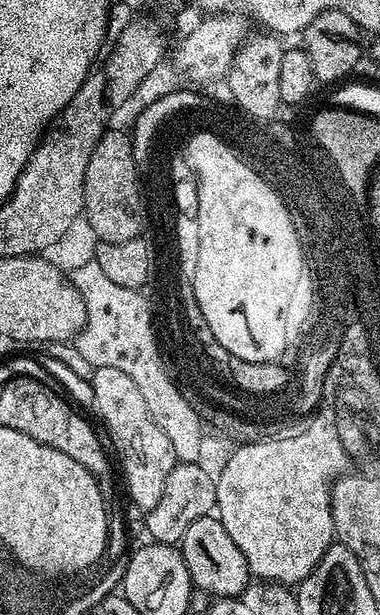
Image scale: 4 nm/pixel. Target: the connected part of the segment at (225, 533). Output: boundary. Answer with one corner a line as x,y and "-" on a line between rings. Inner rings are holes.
214,515
197,518
197,522
193,522
189,530
185,530
181,551
192,585
207,592
211,598
238,597
243,594
239,592
246,590
247,580
252,579
245,554
241,554
237,542
229,538
229,530
225,530
225,526

